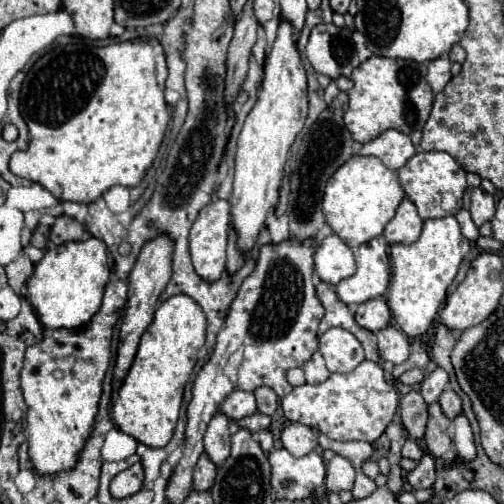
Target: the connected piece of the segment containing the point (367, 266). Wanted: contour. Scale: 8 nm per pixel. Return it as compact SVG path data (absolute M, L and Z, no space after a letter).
M372 239L354 251L358 271L336 285L338 297L346 305L358 305L386 293L390 283L390 259L386 245Z

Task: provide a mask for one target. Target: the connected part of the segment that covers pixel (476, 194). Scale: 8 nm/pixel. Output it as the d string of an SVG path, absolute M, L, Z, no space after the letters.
M482 187L472 189L472 205L470 205L470 213L472 213L472 221L476 227L482 227L482 223L492 219L492 213L496 211L496 201L490 193L486 193Z

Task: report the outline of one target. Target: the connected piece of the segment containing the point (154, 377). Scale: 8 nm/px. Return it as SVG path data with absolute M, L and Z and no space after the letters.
M176 295L160 303L152 325L146 329L146 333L140 339L136 359L120 387L118 399L112 403L110 409L110 417L122 433L134 437L138 443L146 447L164 447L172 439L180 415L184 385L190 379L190 373L198 361L198 351L204 345L204 341L206 341L206 315L200 309L200 305L196 305L188 295Z

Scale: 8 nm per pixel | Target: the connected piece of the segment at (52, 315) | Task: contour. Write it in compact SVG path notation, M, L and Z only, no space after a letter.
M90 237L86 241L68 241L48 249L36 263L34 273L28 279L28 301L44 327L78 329L90 321L96 309L100 309L108 277L108 249L102 239Z

